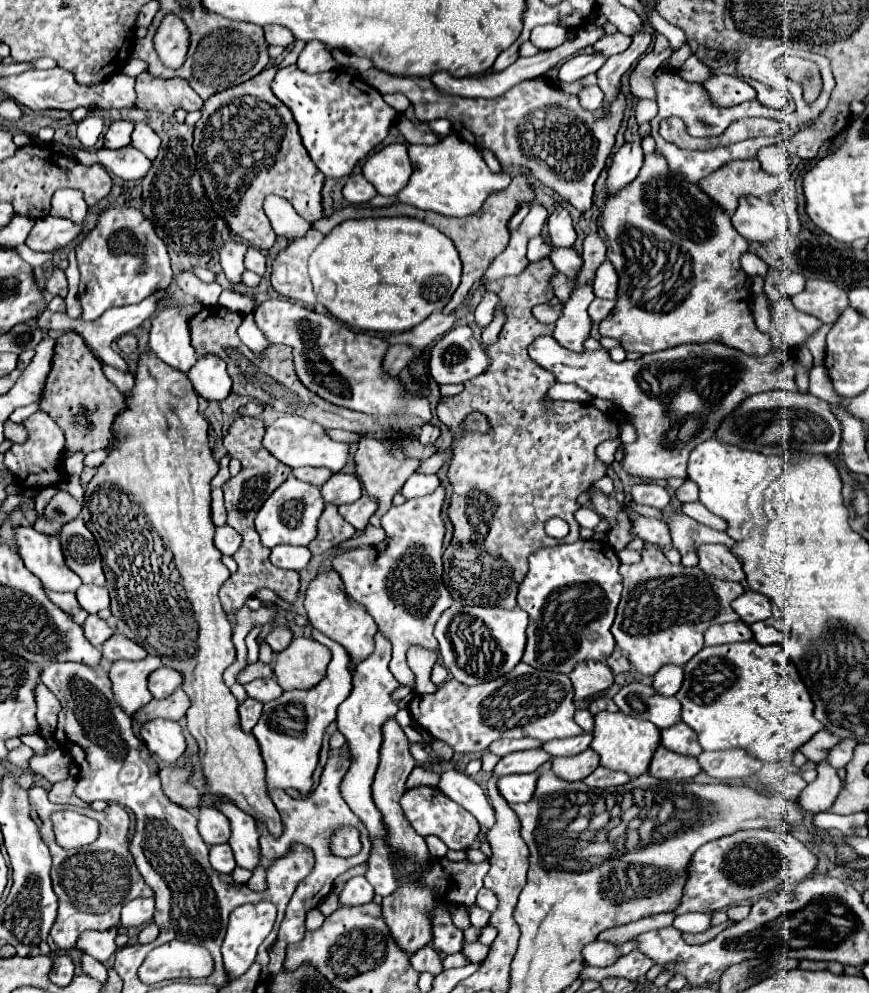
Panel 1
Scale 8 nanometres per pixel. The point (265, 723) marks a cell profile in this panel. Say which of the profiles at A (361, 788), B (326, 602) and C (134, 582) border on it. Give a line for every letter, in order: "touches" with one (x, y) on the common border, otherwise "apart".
A: touches (345, 697)
B: touches (338, 645)
C: touches (262, 758)

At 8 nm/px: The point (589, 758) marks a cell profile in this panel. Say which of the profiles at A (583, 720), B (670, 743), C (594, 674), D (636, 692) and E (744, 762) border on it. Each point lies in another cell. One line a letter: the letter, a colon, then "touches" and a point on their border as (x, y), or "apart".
A: apart
B: apart
C: apart
D: apart
E: apart

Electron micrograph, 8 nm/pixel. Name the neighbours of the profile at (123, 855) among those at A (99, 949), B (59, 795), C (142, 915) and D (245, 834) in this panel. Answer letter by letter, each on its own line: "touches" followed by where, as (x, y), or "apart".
A: touches (92, 930)
B: touches (51, 801)
C: touches (128, 902)
D: apart

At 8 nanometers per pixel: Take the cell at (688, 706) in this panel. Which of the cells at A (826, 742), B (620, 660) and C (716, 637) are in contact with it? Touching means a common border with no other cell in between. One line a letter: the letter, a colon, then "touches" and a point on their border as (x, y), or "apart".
A: touches (810, 738)
B: apart
C: touches (728, 643)

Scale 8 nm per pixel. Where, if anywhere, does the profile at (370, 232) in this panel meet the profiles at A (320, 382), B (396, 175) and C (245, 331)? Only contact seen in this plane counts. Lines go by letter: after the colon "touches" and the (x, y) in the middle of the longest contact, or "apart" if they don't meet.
A: touches (351, 327)
B: apart
C: apart

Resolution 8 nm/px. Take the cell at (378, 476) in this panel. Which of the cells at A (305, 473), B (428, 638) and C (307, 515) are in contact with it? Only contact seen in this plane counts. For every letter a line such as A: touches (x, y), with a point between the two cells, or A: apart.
A: apart
B: touches (383, 515)
C: apart

